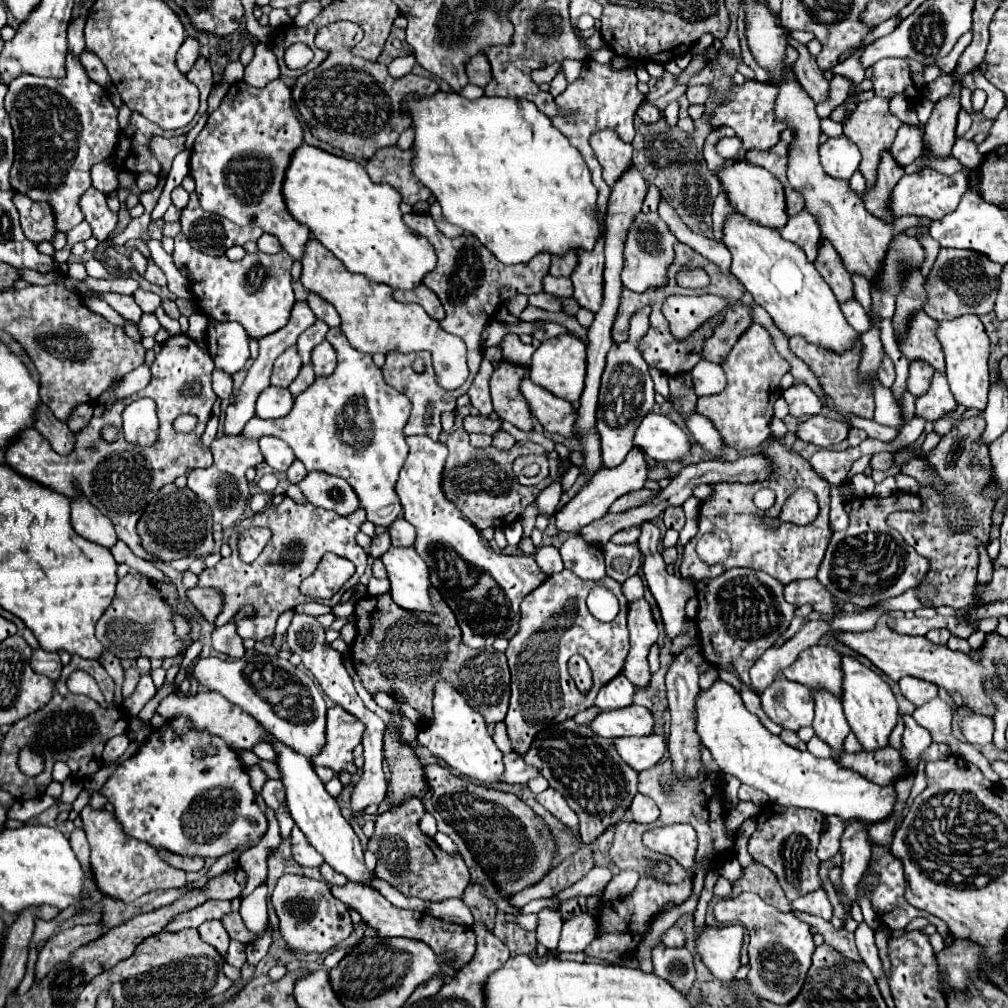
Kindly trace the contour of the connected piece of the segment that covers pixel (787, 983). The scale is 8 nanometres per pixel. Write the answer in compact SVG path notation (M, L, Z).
M743 892L739 897L723 899L715 905L715 917L723 923L739 923L749 931L749 965L751 971L747 975L753 993L761 999L787 1005L801 991L801 981L805 981L805 973L811 965L811 955L815 949L811 927L799 921L793 913L783 913L773 905L767 905L759 895Z

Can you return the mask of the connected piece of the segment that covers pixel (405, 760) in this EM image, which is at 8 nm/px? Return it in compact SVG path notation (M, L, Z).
M393 729L385 731L385 755L391 763L391 787L389 797L393 805L403 803L411 797L423 797L427 793L425 773L411 749L403 749L401 741L393 737Z

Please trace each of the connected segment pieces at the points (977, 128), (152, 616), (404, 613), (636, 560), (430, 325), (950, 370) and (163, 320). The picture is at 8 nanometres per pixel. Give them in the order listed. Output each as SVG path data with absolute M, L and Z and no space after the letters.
M973 113L971 115L973 117L973 125L971 125L971 129L963 135L965 139L973 139L977 133L981 133L981 131L987 131L989 127L991 127L991 121L985 121L979 113Z
M131 569L123 579L119 579L111 605L95 625L95 637L103 643L107 651L111 651L121 661L135 661L137 657L173 657L181 653L183 645L175 637L175 629L171 623L171 607L179 607L179 611L189 617L187 603L179 601L175 585L165 587Z
M383 593L383 595L367 595L367 597L359 599L357 605L355 605L355 621L357 621L357 637L355 637L355 641L349 645L349 653L351 653L353 667L355 667L355 671L357 671L359 679L361 679L361 683L363 683L363 687L365 687L371 695L377 693L377 691L387 693L387 695L393 695L393 693L401 695L401 697L403 697L409 705L413 705L413 709L423 717L425 727L429 727L429 725L433 723L433 691L435 691L435 683L437 683L437 681L449 681L449 683L451 683L451 685L465 697L465 701L467 701L469 705L473 705L473 709L477 709L477 711L483 713L487 725L491 725L491 723L499 723L499 721L505 719L505 715L507 715L507 707L509 707L509 667L507 667L507 657L505 657L505 653L485 653L483 649L471 649L469 645L465 645L465 643L461 641L461 637L455 637L455 635L449 637L445 643L439 645L439 635L433 635L433 643L429 643L427 655L425 655L425 659L423 659L423 635L413 635L413 611L399 607L399 605L391 599L391 593Z
M607 543L603 547L605 555L605 565L607 565L607 575L619 583L623 583L627 577L637 575L641 567L641 551L637 545L615 545Z
M309 241L305 247L305 257L301 259L303 275L301 283L311 293L329 301L337 313L341 315L341 331L347 335L349 343L359 349L373 353L389 353L389 351L421 351L427 349L433 355L433 369L437 375L437 383L451 391L461 387L467 381L467 359L465 359L465 343L439 329L439 323L431 319L421 305L415 303L399 303L391 297L391 287L385 283L373 283L359 273L349 273L341 261L329 249L325 249L317 241Z
M961 315L957 319L949 321L939 321L935 335L943 347L945 353L945 373L949 379L949 387L957 399L959 405L963 407L975 407L975 409L985 409L987 405L987 393L989 393L989 337L985 333L983 323L979 321L977 315Z
M157 307L157 309L155 309L155 317L159 319L161 327L163 327L163 329L169 333L169 337L173 337L173 335L179 335L179 333L181 333L179 321L175 321L175 319L169 319L161 307Z

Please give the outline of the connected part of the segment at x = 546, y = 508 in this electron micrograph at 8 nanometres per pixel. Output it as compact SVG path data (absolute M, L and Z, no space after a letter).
M551 483L549 487L545 487L537 501L535 501L535 507L539 509L539 515L543 517L553 517L557 513L557 503L561 499L561 483Z

